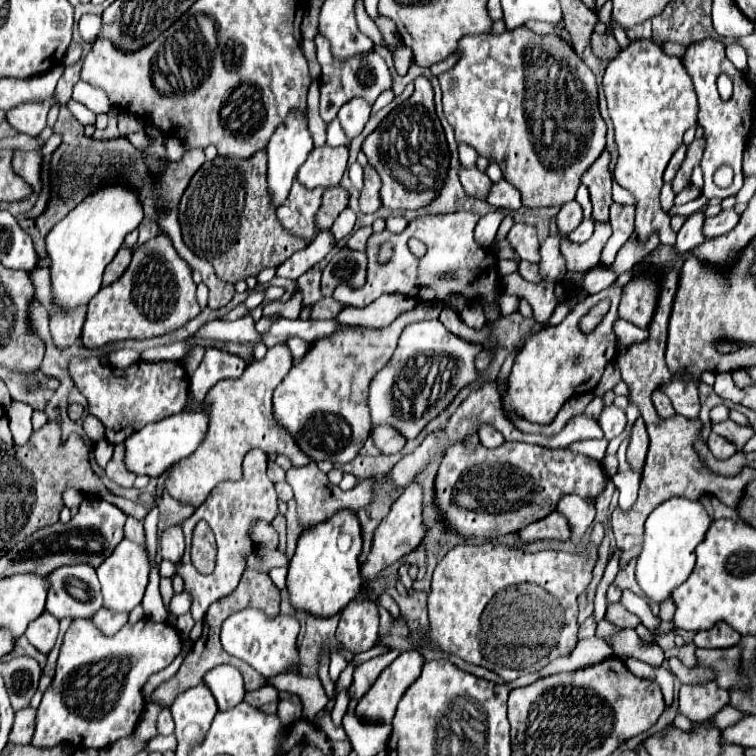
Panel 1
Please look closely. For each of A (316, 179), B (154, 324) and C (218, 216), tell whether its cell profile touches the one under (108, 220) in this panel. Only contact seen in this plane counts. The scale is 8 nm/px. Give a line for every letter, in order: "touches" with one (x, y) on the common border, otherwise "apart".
A: apart
B: touches (94, 295)
C: apart

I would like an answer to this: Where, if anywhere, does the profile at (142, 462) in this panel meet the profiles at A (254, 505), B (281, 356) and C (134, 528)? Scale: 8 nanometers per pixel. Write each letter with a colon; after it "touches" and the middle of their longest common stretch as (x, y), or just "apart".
A: apart
B: touches (202, 437)
C: apart

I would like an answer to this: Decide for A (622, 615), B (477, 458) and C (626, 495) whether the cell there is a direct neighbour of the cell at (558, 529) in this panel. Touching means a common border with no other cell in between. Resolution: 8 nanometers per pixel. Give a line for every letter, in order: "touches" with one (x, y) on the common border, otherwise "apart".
A: apart
B: touches (537, 520)
C: apart

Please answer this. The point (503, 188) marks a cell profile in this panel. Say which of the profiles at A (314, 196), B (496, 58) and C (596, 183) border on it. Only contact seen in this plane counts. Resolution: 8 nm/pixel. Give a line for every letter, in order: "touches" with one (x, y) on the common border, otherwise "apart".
A: apart
B: touches (517, 190)
C: apart

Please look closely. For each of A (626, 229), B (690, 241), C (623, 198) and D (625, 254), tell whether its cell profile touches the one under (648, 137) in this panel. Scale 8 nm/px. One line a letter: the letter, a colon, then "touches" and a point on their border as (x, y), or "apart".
A: touches (634, 218)
B: touches (674, 240)
C: touches (625, 189)
D: touches (650, 235)

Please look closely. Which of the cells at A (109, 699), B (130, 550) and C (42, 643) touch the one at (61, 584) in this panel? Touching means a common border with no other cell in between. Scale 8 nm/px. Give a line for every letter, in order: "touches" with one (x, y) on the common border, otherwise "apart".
A: touches (81, 618)
B: touches (100, 587)
C: touches (52, 615)

